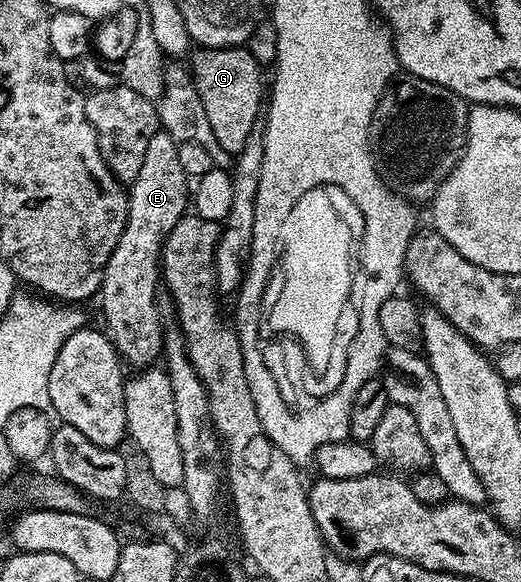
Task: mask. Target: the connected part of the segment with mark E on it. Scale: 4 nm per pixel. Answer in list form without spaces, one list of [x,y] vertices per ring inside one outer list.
[[[162,128],[157,129],[154,136],[150,136],[150,144],[146,147],[146,160],[142,160],[142,169],[138,172],[136,179],[130,183],[130,193],[128,196],[128,219],[126,220],[126,228],[122,232],[122,236],[118,240],[118,244],[114,248],[114,252],[110,256],[110,260],[104,265],[104,279],[98,291],[98,298],[104,301],[104,323],[103,329],[108,335],[108,339],[116,346],[116,353],[129,367],[132,368],[148,368],[153,365],[152,362],[161,357],[162,354],[162,329],[160,330],[160,312],[156,308],[156,282],[158,286],[158,261],[160,259],[160,251],[164,245],[164,239],[168,237],[168,233],[174,228],[174,224],[178,224],[178,220],[185,217],[186,209],[190,206],[190,179],[188,175],[182,172],[182,164],[178,164],[178,143],[169,136]]]

